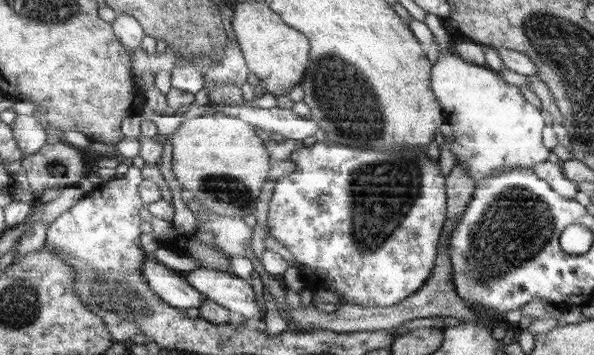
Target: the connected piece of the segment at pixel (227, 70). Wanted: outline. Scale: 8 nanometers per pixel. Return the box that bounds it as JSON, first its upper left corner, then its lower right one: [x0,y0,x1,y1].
[188,41,250,111]

